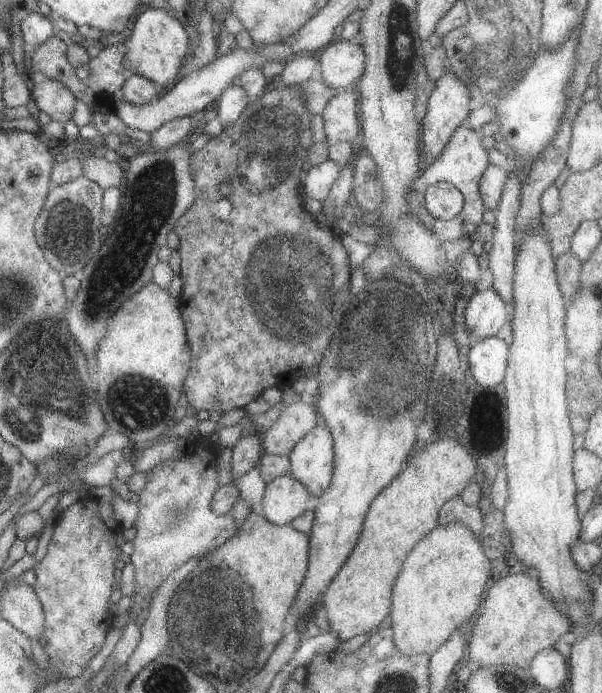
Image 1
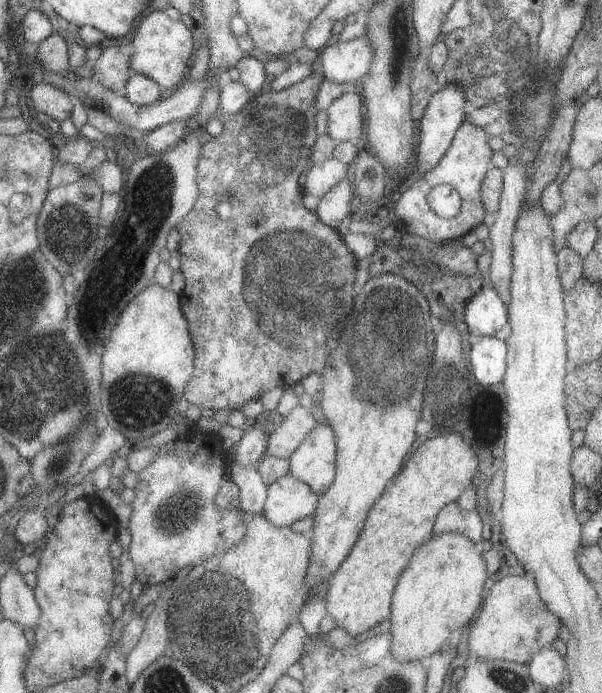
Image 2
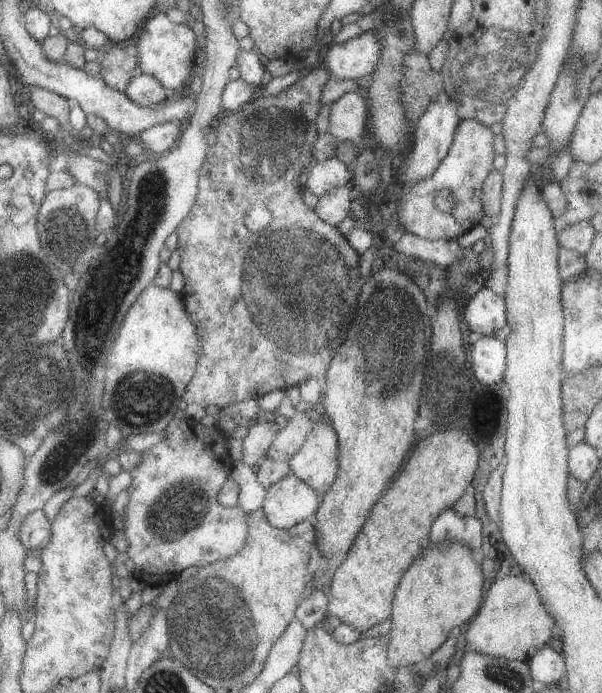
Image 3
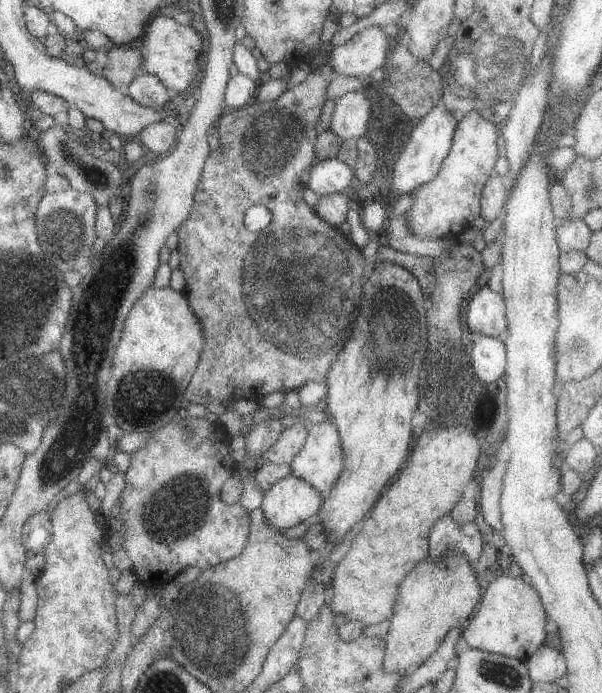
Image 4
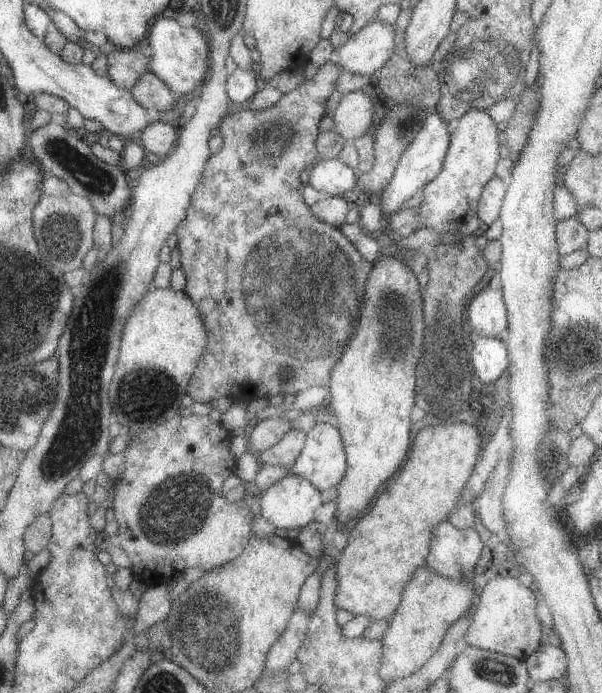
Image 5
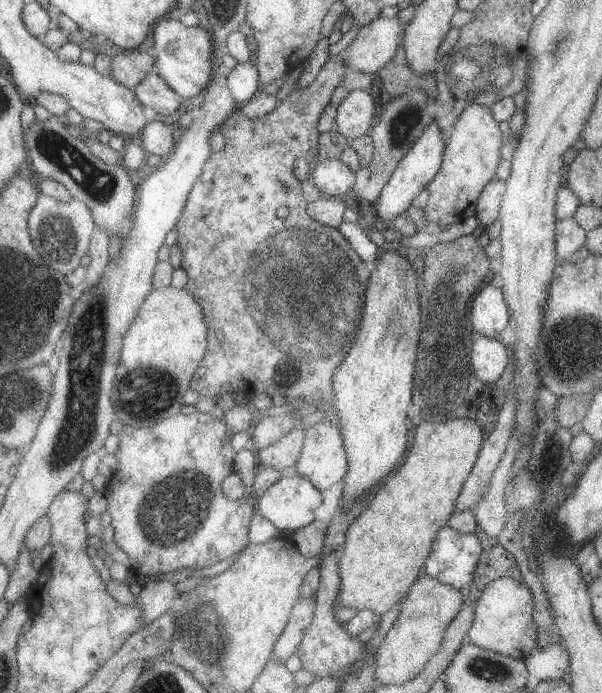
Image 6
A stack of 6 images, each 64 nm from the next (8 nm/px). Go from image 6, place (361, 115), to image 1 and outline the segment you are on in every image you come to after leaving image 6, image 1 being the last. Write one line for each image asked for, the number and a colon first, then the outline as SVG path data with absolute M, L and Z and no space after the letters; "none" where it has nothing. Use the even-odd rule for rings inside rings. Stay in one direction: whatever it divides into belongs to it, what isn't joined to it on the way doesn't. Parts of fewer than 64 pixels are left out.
1: M339 90L327 106L323 108L323 124L325 124L325 140L329 146L337 142L357 144L359 140L359 98L357 92Z
2: M359 92L343 94L333 100L327 110L327 136L333 138L335 144L363 140L363 100Z
3: M363 92L343 94L329 106L327 134L335 136L339 142L361 142L367 132L367 120L369 104Z
4: M347 92L341 98L337 98L331 114L331 124L327 130L339 136L343 142L359 140L367 132L369 116L371 110L367 96L363 92Z
5: M347 92L333 110L333 128L345 140L367 134L373 118L373 104L365 92Z

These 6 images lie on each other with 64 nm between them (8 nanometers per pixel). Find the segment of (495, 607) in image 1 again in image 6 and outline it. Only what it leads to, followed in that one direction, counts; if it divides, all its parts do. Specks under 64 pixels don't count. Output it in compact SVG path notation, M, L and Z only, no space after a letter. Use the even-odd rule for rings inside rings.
M495 578L483 588L483 594L473 602L475 614L473 624L465 632L463 646L479 646L485 650L493 650L503 656L511 656L517 660L527 660L527 656L533 652L533 648L539 646L541 632L535 628L531 614L533 614L533 596L529 594L527 586L523 582L517 582L513 578Z

